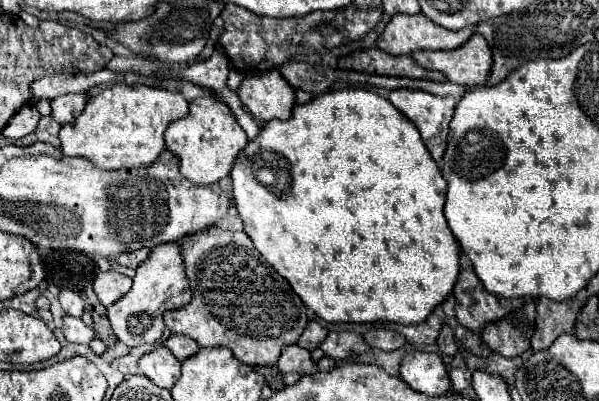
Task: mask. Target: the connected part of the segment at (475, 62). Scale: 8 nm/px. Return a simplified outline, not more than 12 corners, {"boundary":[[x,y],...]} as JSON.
{"boundary":[[478,31],[474,45],[414,51],[424,69],[450,83],[482,85],[492,53]]}

